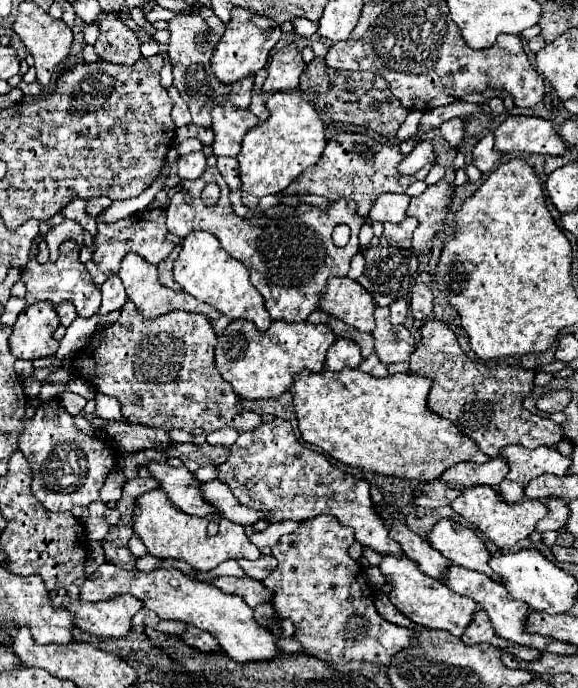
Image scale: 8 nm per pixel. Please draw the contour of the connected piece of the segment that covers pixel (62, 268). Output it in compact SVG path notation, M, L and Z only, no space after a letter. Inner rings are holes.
M67 240L61 244L59 252L61 252L61 256L55 264L53 262L39 264L33 258L21 270L21 280L27 286L25 300L27 300L27 304L36 301L49 301L55 306L58 305L58 301L69 301L75 306L77 316L91 318L93 314L97 314L97 310L101 306L101 290L93 284L91 274L87 272L85 264L81 264L81 260L79 260L79 244L75 240Z

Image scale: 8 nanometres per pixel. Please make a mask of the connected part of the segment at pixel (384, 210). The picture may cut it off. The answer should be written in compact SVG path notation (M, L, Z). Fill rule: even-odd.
M381 194L369 210L371 220L379 222L401 222L409 206L407 194Z

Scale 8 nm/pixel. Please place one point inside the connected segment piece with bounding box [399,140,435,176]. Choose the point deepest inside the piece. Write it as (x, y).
(424, 153)

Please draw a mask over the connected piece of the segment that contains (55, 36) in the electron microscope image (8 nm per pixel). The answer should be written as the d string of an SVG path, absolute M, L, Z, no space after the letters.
M33 2L19 4L19 12L17 12L17 18L13 22L13 32L21 38L21 42L25 44L25 48L33 56L35 70L37 70L35 82L31 82L31 84L19 82L17 88L21 88L21 92L27 96L41 96L49 88L51 76L57 70L57 66L67 58L67 54L71 50L71 42L73 42L73 32L69 30L69 26L63 20L53 20L43 8L39 8Z

